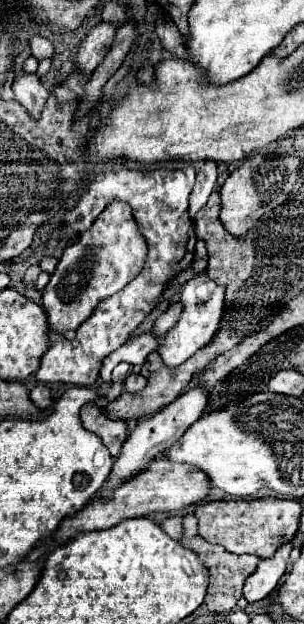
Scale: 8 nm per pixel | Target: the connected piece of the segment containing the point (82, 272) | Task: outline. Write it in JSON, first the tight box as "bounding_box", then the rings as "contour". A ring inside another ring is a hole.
{"bounding_box":[43,202,147,334],"contour":[[[111,202],[87,232],[65,246],[57,268],[43,290],[43,310],[47,314],[49,330],[59,334],[77,330],[103,298],[125,288],[141,272],[145,260],[147,244],[139,224],[133,220],[133,210],[129,204]]]}

